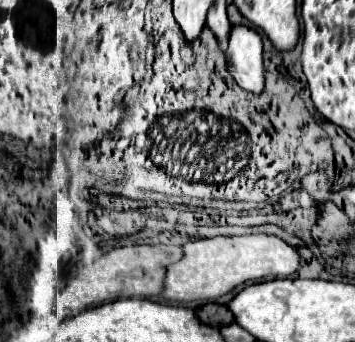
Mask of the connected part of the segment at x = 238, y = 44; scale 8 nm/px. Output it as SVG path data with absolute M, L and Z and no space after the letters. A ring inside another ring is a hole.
M231 26L223 52L227 58L227 72L233 76L233 80L243 90L261 92L265 72L261 36L249 26Z

